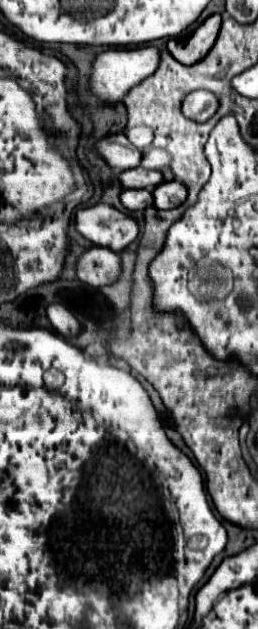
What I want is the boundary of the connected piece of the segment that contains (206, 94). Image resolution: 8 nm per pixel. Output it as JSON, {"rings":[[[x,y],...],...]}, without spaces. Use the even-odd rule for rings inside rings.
{"rings":[[[195,90],[183,100],[183,114],[195,122],[207,122],[219,108],[219,98],[209,90]]]}

